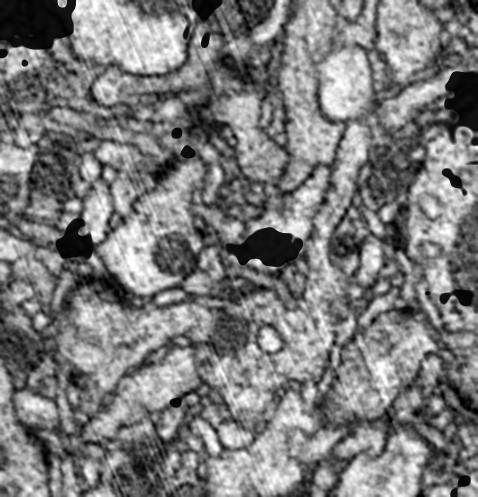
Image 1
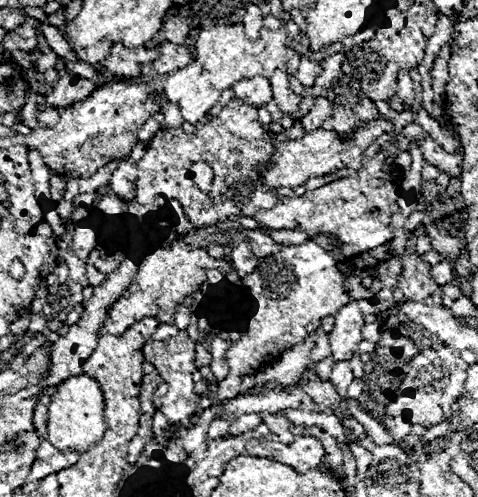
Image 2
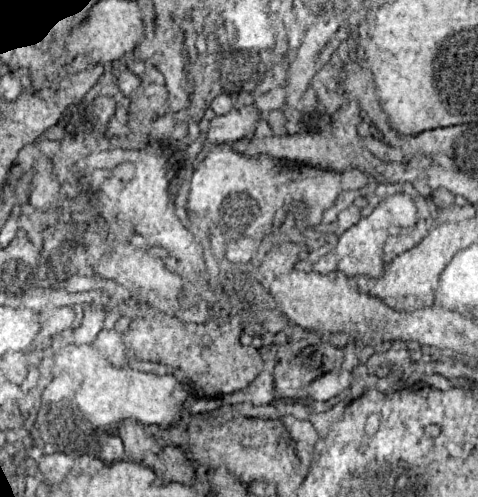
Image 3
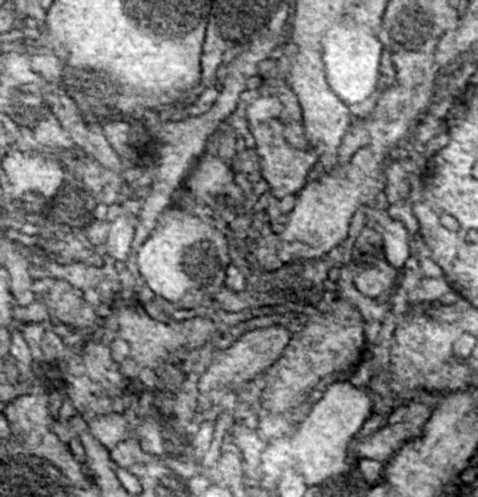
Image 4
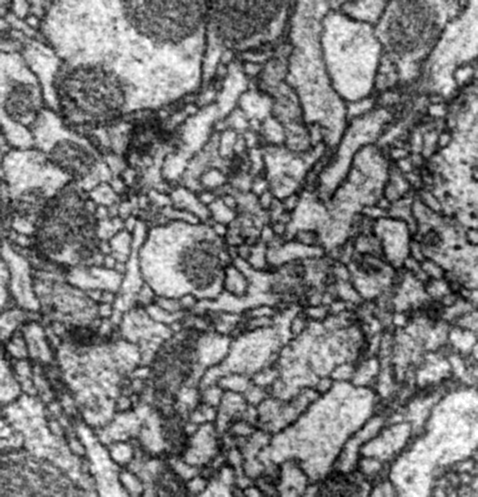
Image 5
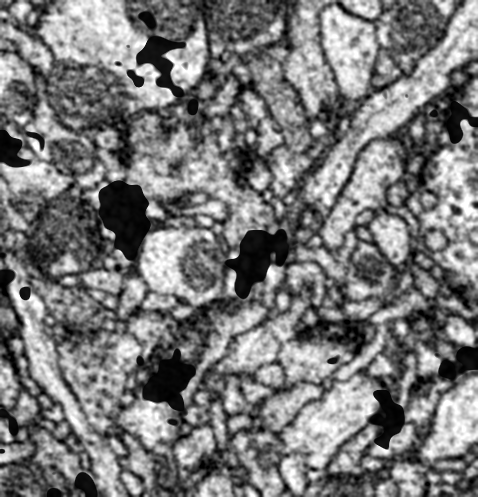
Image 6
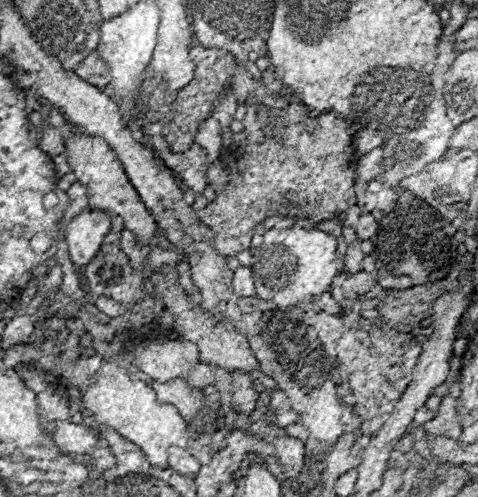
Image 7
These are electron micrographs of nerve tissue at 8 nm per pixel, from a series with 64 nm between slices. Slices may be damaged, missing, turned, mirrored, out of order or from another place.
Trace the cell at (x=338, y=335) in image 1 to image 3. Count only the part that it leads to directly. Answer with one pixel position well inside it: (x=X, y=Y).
(x=260, y=392)

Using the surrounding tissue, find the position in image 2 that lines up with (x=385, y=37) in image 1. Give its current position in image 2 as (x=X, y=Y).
(x=24, y=445)

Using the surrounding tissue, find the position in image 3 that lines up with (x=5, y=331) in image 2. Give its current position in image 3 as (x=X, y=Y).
(x=451, y=389)

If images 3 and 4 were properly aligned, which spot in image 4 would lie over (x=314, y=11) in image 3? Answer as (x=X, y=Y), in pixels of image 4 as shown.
(x=46, y=112)

